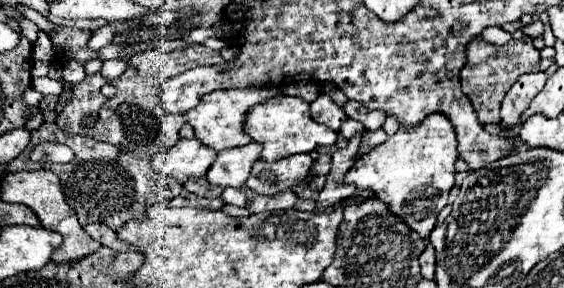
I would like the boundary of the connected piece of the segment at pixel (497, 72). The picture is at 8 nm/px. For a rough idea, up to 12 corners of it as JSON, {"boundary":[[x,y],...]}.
{"boundary":[[530,37],[466,49],[462,91],[482,125],[498,125],[510,85],[540,71]]}

